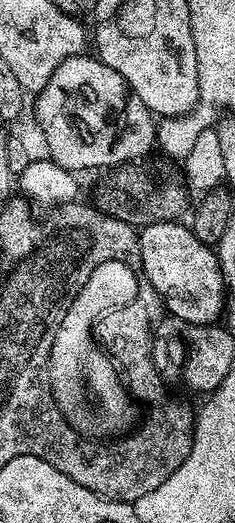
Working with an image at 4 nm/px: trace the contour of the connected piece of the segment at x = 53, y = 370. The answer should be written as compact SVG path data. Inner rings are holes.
M125 263L98 264L83 286L75 291L72 306L62 320L60 331L54 336L52 355L48 358L48 370L52 374L50 394L63 410L65 418L77 428L97 426L104 433L101 435L112 436L125 429L123 426L132 414L133 399L112 358L98 345L94 327L105 311L125 306L131 301L135 296L137 277L137 271ZM84 385L88 385L89 392L100 401L100 406L92 407L84 403Z

